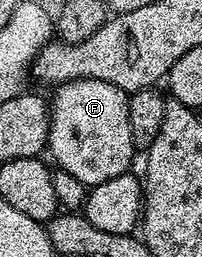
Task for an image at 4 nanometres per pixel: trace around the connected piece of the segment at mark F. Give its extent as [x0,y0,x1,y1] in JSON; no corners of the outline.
[47,80,133,186]

